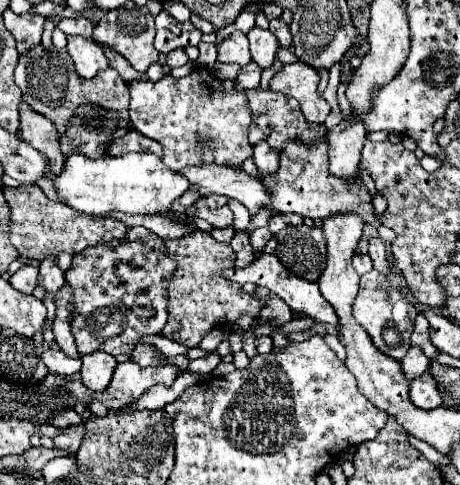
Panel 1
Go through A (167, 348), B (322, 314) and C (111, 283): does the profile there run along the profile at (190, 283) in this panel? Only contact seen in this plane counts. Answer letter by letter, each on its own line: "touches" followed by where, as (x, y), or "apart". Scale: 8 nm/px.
A: touches (175, 340)
B: touches (227, 278)
C: touches (169, 283)

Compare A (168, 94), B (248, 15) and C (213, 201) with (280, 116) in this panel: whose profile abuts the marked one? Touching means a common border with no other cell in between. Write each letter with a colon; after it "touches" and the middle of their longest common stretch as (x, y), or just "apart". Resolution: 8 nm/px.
A: touches (251, 119)
B: apart
C: apart

